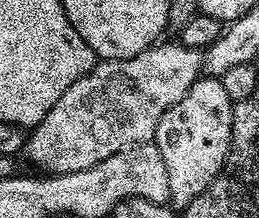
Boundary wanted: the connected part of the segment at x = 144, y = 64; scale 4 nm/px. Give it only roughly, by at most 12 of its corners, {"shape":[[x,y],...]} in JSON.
{"shape":[[162,41],[101,60],[32,127],[24,157],[70,174],[153,142],[202,77]]}

